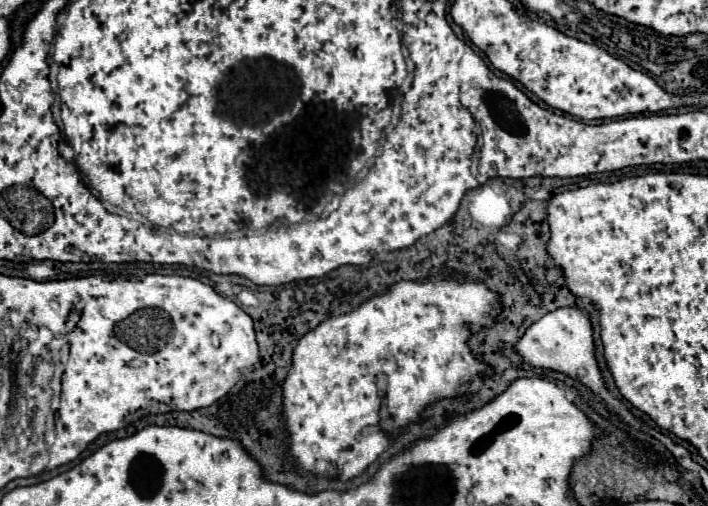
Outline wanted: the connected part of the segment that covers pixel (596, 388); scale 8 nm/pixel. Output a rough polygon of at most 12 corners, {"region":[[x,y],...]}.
{"region":[[558,308],[534,322],[516,350],[564,372],[626,424],[642,420],[614,398],[596,360],[586,310]]}

